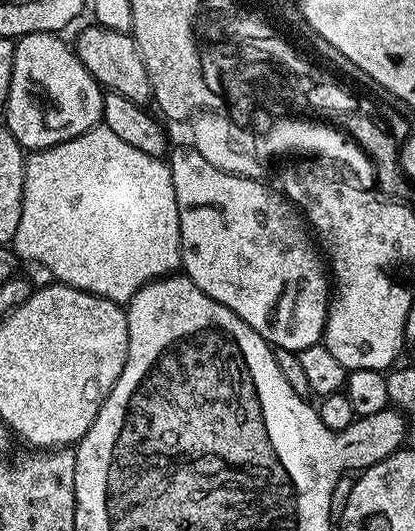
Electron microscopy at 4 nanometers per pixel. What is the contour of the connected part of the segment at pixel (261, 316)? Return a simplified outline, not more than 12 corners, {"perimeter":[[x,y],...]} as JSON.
{"perimeter":[[167,155],[180,265],[276,350],[317,345],[330,271],[279,189]]}

